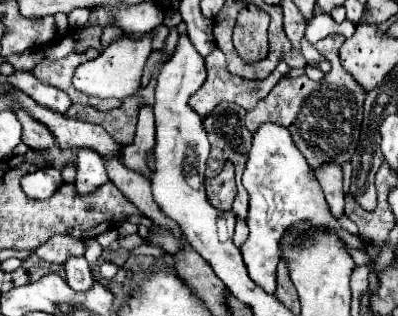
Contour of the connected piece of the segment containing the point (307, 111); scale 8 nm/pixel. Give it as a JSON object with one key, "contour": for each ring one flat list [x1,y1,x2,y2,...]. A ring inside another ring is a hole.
{"contour":[[332,34,314,44,314,48,320,54,328,56,328,62,332,64,332,70,320,82,314,82,306,76,282,80,266,98,258,102,254,110,246,114,246,128,250,132,254,132,264,122,276,122,280,126,286,126,292,134,296,148,302,152,310,168,318,168,320,164,332,160,344,164,352,158,360,138,366,90,362,90,362,86,358,86,358,82,340,64,338,50,344,40,346,38,342,34]]}

